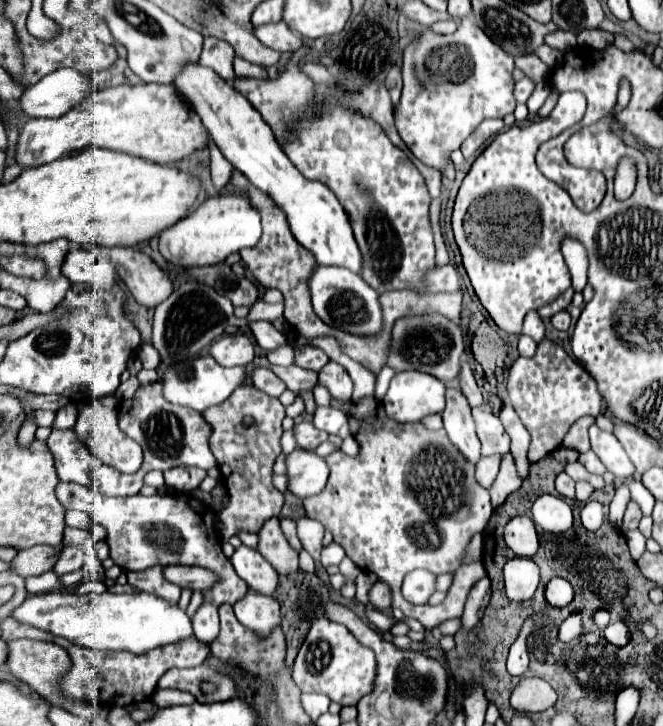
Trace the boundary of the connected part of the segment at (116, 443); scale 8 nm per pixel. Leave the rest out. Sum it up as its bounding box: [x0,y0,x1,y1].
[75,394,143,472]

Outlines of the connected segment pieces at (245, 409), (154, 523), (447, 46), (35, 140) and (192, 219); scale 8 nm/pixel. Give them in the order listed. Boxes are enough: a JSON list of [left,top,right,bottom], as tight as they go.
[[203,384,285,542],[57,484,249,606],[393,18,515,170],[15,84,207,168],[159,192,261,268]]

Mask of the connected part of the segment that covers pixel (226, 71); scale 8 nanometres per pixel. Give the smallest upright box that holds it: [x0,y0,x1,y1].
[199,38,235,82]

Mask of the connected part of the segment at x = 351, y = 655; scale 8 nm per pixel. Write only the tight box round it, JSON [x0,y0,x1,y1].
[293,616,377,706]

